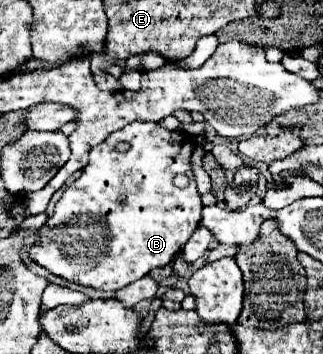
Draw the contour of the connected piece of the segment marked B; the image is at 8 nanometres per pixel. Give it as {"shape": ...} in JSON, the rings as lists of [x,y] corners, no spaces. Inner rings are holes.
{"shape":[[[131,123],[111,133],[91,151],[83,175],[65,189],[55,205],[55,213],[43,225],[55,227],[55,223],[63,223],[63,219],[71,219],[71,215],[99,215],[99,219],[111,227],[111,255],[107,255],[107,259],[79,259],[79,263],[67,263],[67,259],[59,255],[59,247],[55,247],[55,251],[47,247],[43,259],[39,259],[39,255],[29,255],[29,259],[67,283],[99,291],[123,289],[151,269],[169,265],[201,223],[203,205],[189,163],[193,149],[195,139],[191,135],[167,131],[159,123]],[[119,143],[127,143],[129,151],[121,153],[117,149]],[[179,173],[189,177],[185,189],[173,183],[173,177]]]}

